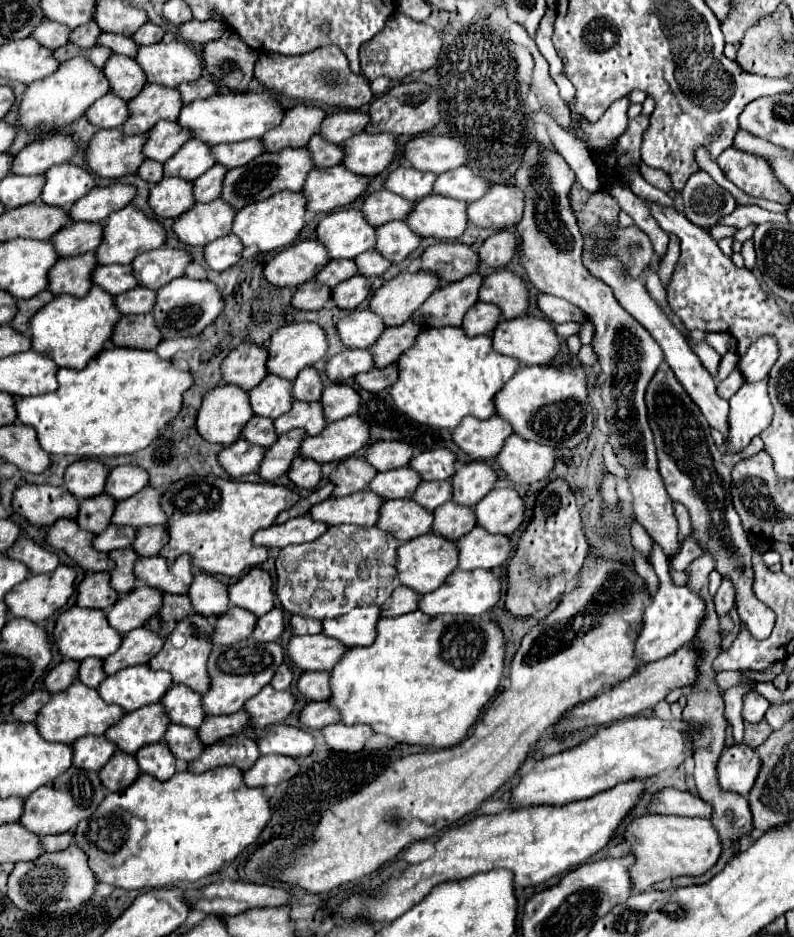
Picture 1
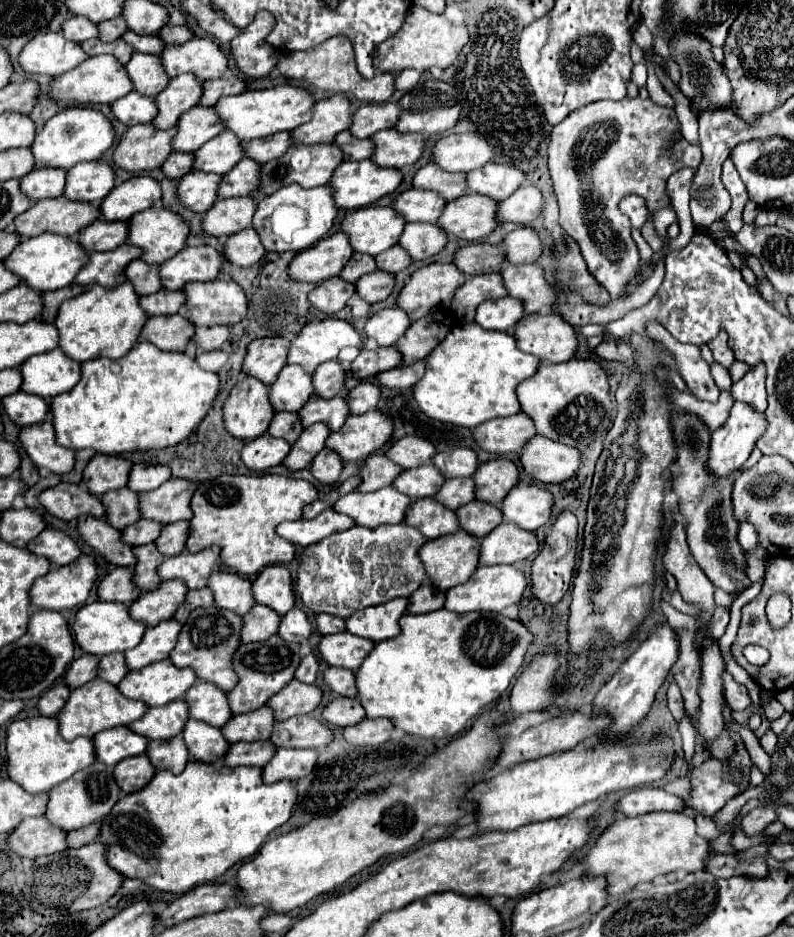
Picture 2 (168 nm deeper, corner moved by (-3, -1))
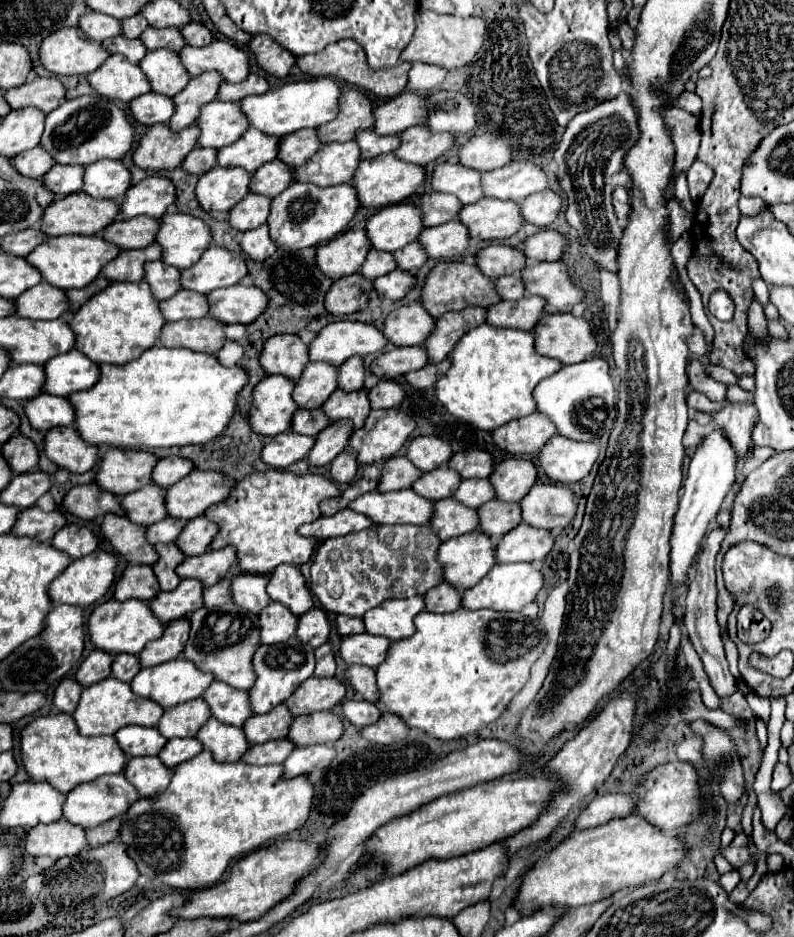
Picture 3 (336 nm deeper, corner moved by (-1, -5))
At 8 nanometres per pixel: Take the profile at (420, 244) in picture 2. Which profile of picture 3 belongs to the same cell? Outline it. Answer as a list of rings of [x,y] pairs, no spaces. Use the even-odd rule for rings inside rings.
[[[449,221],[437,227],[425,227],[419,243],[431,259],[453,259],[469,247],[469,229],[461,221]]]

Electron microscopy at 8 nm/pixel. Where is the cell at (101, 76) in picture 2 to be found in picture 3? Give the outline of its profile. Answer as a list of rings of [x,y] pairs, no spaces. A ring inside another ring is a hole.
[[[111,55],[97,71],[87,75],[93,89],[111,101],[131,101],[149,93],[149,81],[137,63],[127,61],[123,55]]]

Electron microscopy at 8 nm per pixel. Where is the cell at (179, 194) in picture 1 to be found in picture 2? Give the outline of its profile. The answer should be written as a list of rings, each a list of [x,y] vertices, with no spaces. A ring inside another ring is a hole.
[[[191,171],[177,183],[177,197],[181,205],[193,213],[205,213],[217,201],[217,185],[221,175]]]

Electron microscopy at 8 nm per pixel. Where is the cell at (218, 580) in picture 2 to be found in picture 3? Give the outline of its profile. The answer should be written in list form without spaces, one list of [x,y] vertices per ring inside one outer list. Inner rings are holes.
[[[251,573],[233,577],[233,585],[231,585],[233,601],[253,613],[259,613],[271,603],[271,597],[267,595],[265,589],[267,581],[269,581],[267,575],[251,575]]]

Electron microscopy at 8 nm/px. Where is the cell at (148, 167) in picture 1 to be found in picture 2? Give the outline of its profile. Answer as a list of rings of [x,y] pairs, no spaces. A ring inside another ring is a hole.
[[[171,153],[169,159],[161,165],[161,171],[165,173],[167,179],[175,181],[175,179],[181,179],[183,175],[187,175],[191,171],[191,165],[193,165],[193,155],[189,155],[189,153]]]

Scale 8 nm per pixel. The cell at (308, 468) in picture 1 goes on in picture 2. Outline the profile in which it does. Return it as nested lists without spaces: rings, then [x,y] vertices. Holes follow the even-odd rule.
[[[321,449],[311,463],[311,473],[319,483],[333,485],[339,479],[341,467],[343,467],[341,459],[331,449]]]

